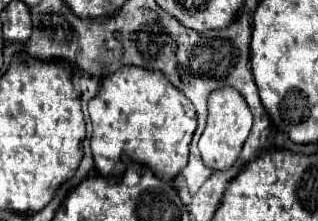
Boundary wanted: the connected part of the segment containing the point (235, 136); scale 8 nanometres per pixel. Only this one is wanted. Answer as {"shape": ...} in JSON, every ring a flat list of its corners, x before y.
{"shape":[[234,88,214,90,208,96,208,122,206,122,206,128,198,142,198,150,202,154,204,164,212,170,230,168,236,162,236,158,242,150,242,144,246,142,246,138,250,134,250,128,252,128,252,112,250,112,246,100,242,100,242,94]]}

